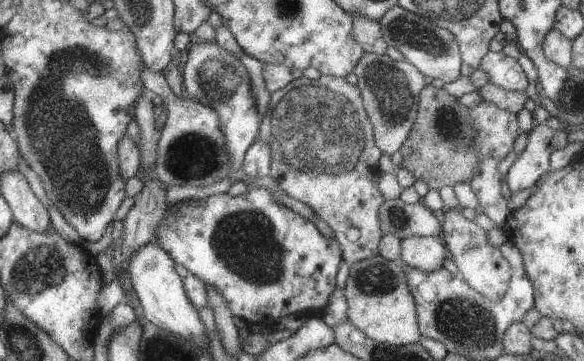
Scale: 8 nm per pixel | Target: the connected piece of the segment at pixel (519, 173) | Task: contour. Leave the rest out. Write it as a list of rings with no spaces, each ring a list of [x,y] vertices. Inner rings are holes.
[[[536,124],[526,134],[526,147],[503,176],[510,193],[534,187],[549,170],[549,156],[566,143],[565,129],[553,130]]]

